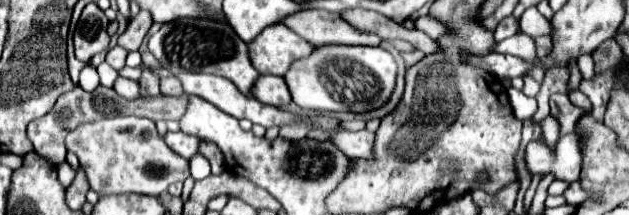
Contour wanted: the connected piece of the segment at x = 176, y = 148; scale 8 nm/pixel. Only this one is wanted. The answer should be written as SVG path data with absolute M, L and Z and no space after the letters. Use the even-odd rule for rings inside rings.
M167 132L163 140L173 152L181 154L183 158L191 158L193 154L197 154L197 148L199 148L199 138L183 132Z

